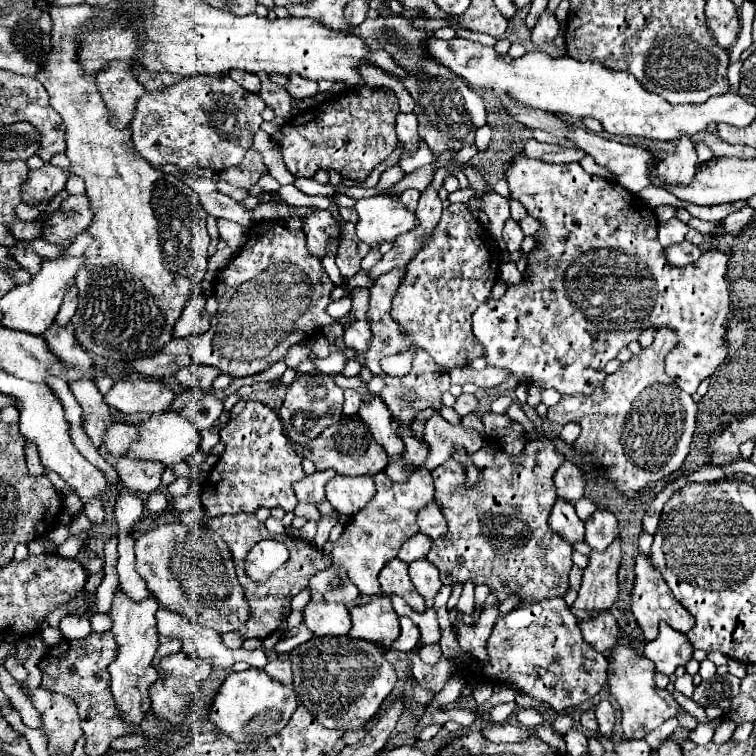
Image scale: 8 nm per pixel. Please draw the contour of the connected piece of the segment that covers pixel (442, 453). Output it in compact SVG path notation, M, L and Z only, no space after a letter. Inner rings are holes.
M432 415L426 421L424 439L430 447L430 455L424 461L424 469L430 471L442 465L448 457L452 457L452 451L456 451L456 447L464 447L464 451L474 453L480 449L480 445L484 445L484 439L480 439L478 433L464 431L462 425L452 425L440 415Z

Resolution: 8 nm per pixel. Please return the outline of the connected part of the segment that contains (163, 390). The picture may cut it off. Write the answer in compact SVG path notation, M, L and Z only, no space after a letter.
M126 375L118 379L108 395L104 395L106 405L122 411L122 413L160 413L168 411L174 393L168 385L156 379Z

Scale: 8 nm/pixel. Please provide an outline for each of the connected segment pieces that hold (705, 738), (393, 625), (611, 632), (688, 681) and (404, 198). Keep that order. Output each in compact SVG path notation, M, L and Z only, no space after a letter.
M722 717L710 721L708 724L698 724L698 726L692 730L689 734L689 738L695 744L706 745L712 741L714 737L714 731L716 731L716 726L718 727L722 723Z
M386 595L374 597L366 605L352 607L350 617L352 617L352 629L348 633L350 637L384 643L384 649L388 649L400 633L398 615L394 613L392 601Z
M598 611L594 619L578 619L578 627L586 643L590 643L602 655L612 649L618 635L618 623L610 611Z
M684 673L682 677L676 677L674 685L676 685L676 689L682 691L686 697L692 697L692 691L694 691L694 687L696 687L694 681L692 681L692 675L690 675L690 673Z
M406 189L406 191L400 195L400 201L404 203L404 207L406 207L408 211L416 211L418 197L420 197L420 191L416 191L416 189Z

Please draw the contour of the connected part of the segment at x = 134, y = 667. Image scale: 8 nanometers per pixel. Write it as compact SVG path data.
M116 589L112 599L112 609L108 611L108 617L112 619L112 633L118 643L118 657L108 665L108 671L112 675L110 689L118 709L124 713L124 719L132 723L140 723L146 711L150 709L148 689L158 679L158 671L152 667L158 649L158 629L156 629L158 607L160 605L152 593L142 601L134 601L122 589Z

